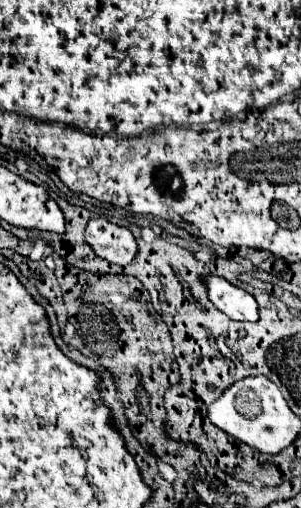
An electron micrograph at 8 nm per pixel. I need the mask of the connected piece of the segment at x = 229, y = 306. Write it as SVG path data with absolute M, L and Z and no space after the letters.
M206 277L206 287L208 287L208 297L210 301L226 313L234 321L258 321L258 303L256 299L246 293L240 287L234 287L222 277Z

